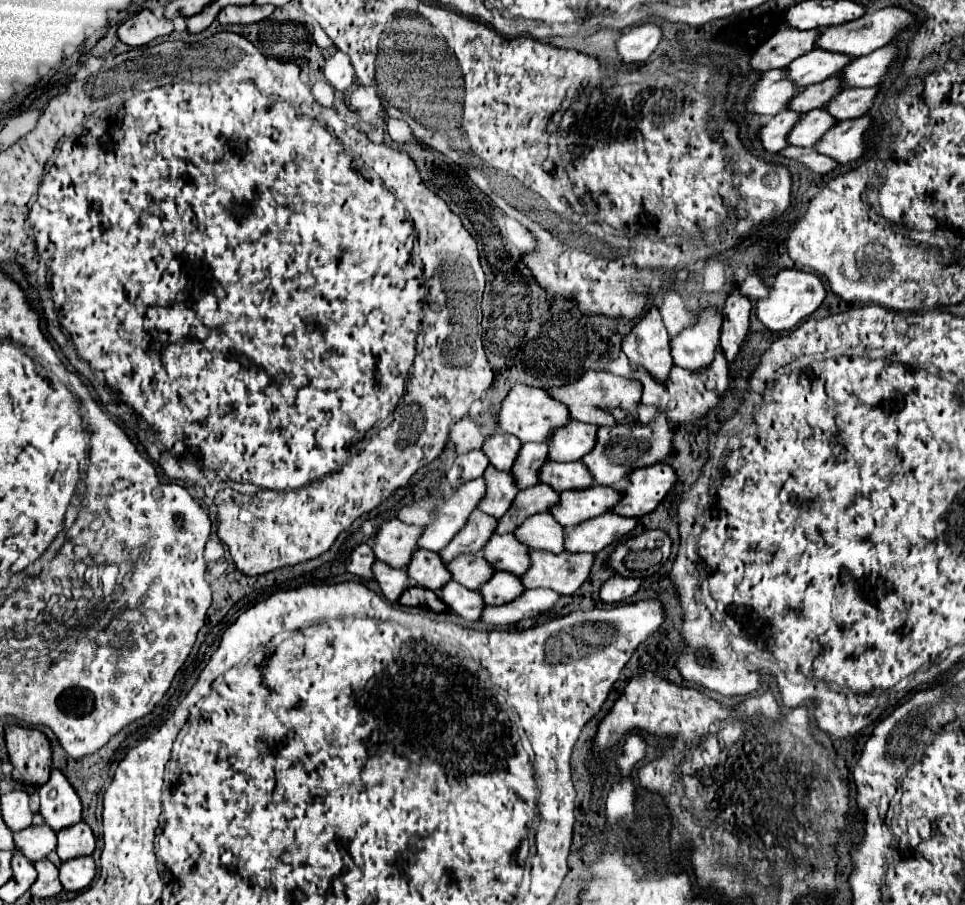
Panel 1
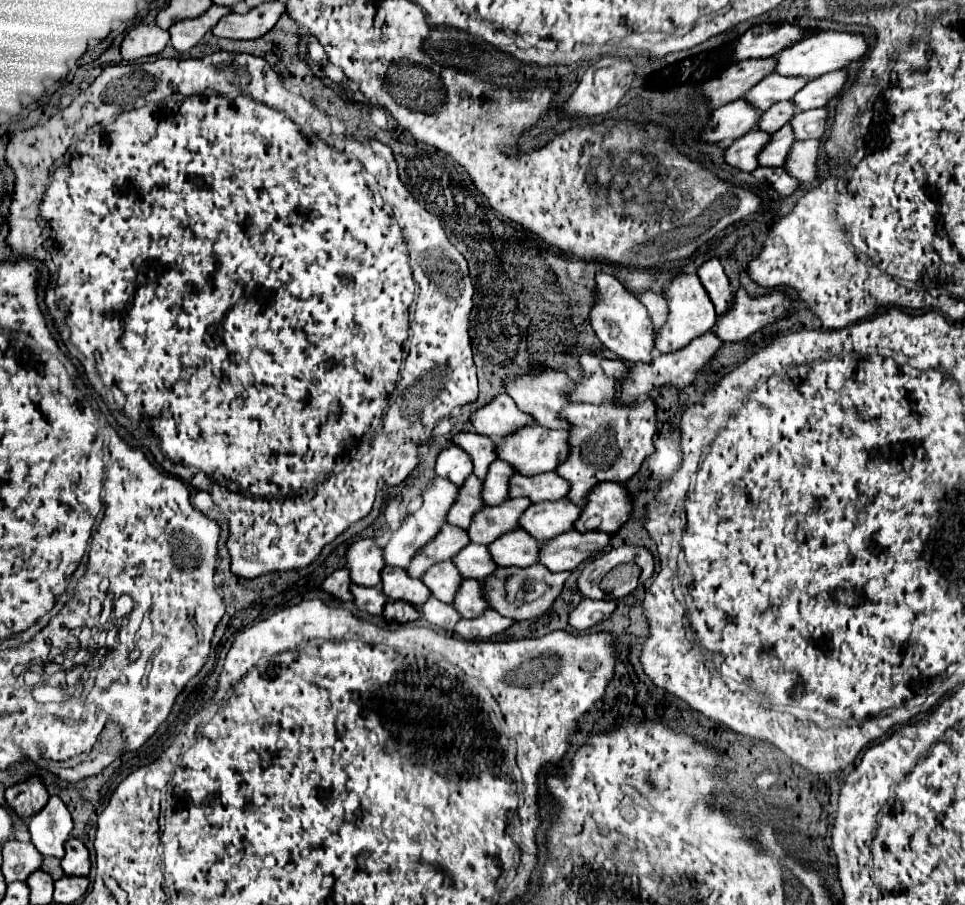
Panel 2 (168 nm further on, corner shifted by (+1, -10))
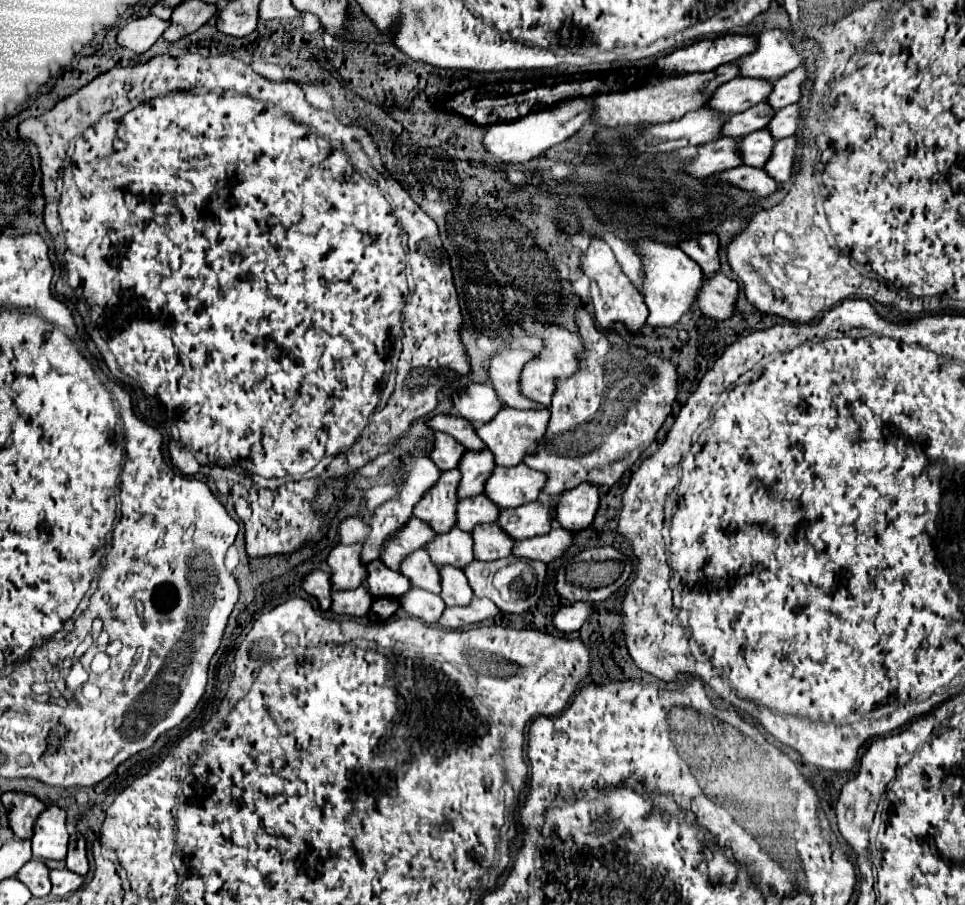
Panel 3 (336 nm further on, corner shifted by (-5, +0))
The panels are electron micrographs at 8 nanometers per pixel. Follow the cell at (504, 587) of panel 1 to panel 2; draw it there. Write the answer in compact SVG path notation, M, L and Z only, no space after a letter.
M462 579L456 597L452 601L452 607L464 617L464 619L472 619L482 615L484 609L488 609L488 603L482 599L482 589L480 583L476 583L474 579Z

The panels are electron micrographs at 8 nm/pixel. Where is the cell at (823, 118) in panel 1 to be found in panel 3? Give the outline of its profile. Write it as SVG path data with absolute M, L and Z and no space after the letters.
M764 127L756 133L742 137L738 143L738 149L740 149L746 165L764 167L764 161L768 161L768 157L772 157L772 145L776 145L776 139Z

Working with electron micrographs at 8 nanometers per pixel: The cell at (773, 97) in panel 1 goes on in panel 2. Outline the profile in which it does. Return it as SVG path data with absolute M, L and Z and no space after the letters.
M742 99L726 103L724 107L716 109L710 115L708 125L700 133L700 141L704 143L720 143L720 141L734 141L742 137L746 131L754 129L754 119L758 119L760 111L746 105Z

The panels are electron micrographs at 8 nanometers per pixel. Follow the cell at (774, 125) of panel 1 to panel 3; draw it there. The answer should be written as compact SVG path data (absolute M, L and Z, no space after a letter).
M720 137L716 141L704 143L698 149L698 155L686 167L686 171L694 177L706 177L712 173L738 167L742 163L740 153L736 153L738 141L740 141L738 137Z

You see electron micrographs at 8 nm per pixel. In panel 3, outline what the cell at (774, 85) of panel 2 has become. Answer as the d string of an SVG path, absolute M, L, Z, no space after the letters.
M736 77L718 87L708 107L720 113L742 113L752 105L758 105L772 91L772 81L756 81L756 77Z

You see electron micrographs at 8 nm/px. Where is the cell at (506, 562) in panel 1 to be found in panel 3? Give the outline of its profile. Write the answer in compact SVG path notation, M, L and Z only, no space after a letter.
M452 529L448 533L438 535L428 547L428 553L436 565L454 565L464 569L464 565L474 561L472 553L472 533L464 533L462 529Z

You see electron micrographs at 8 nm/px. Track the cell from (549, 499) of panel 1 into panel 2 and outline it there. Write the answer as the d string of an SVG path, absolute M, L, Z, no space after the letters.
M506 499L504 503L494 507L484 505L472 515L472 523L468 527L470 543L488 545L494 539L498 539L498 535L516 529L518 515L522 515L522 511L526 511L528 505L528 499Z

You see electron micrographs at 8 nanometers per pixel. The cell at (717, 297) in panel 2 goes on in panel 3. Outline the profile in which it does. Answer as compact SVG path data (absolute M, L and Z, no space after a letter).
M714 233L700 235L700 239L692 239L688 243L680 243L680 249L702 267L706 277L712 277L720 271L718 237Z

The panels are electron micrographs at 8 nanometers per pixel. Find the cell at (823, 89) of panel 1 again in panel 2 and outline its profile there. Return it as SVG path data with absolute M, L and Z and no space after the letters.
M786 101L786 103L774 103L774 107L770 107L768 111L762 113L762 117L760 117L756 127L760 131L764 131L764 133L774 133L782 125L786 125L792 119L794 113L796 111L794 111L794 107L790 107L790 101Z

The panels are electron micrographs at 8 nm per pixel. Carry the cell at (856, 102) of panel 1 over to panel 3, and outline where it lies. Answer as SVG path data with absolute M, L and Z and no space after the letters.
M794 103L776 111L774 119L768 123L768 129L776 139L784 139L784 137L796 135L798 125L800 125L800 105Z

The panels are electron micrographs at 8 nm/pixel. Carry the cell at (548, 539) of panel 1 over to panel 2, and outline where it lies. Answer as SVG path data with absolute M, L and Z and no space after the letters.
M508 531L500 535L496 541L488 545L490 557L498 567L528 567L538 561L538 543L536 539L530 539L526 531Z

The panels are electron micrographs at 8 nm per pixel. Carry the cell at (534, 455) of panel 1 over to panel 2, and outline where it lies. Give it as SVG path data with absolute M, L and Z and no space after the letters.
M494 461L488 467L486 479L482 481L482 501L488 505L498 505L502 501L506 501L506 479L510 479L514 471L510 471L510 467L506 467L506 463L498 463Z

